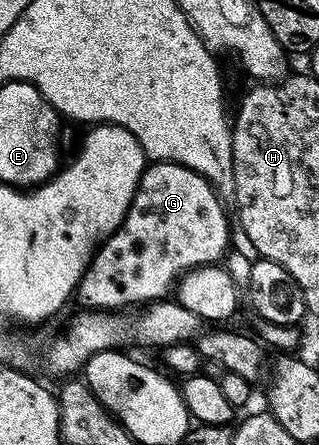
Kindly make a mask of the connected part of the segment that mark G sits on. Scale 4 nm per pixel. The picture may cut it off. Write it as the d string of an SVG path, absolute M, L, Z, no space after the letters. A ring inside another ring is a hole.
M154 161L146 164L145 173L139 179L135 195L129 204L127 215L123 223L110 237L102 240L98 250L93 254L93 259L85 269L85 274L81 277L81 284L77 286L76 296L81 297L82 306L89 309L104 309L106 311L116 310L118 307L141 307L146 303L160 301L170 296L171 290L176 286L182 273L188 273L190 269L197 269L201 265L218 264L226 256L227 250L231 245L231 228L229 229L229 217L225 214L222 198L218 197L213 189L213 182L203 173L191 171L191 167L183 167L179 163L170 161Z

